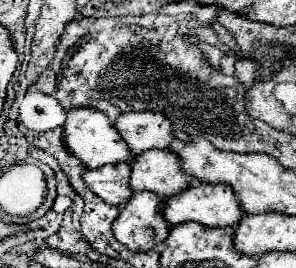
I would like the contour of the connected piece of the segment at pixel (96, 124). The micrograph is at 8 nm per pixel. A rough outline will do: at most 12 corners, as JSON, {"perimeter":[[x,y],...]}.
{"perimeter":[[68,111],[64,139],[88,169],[128,163],[128,149],[106,113]]}

